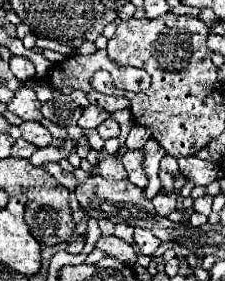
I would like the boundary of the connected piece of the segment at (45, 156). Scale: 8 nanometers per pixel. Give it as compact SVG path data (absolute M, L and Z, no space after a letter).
M54 140L50 146L46 148L38 148L30 162L34 166L44 166L44 164L50 164L50 162L60 162L62 160L62 154L60 154L60 146L62 146L62 140Z

